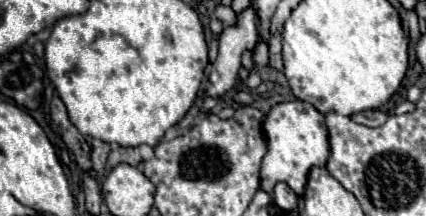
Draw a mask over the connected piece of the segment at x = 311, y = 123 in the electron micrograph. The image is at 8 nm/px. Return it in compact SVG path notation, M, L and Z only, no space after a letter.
M286 101L274 105L266 117L264 117L264 137L266 137L266 155L262 159L260 169L260 189L272 193L274 185L284 181L288 183L296 193L302 195L308 171L312 165L326 165L326 159L330 155L330 143L328 143L328 129L326 121L320 111L316 111L306 101Z

